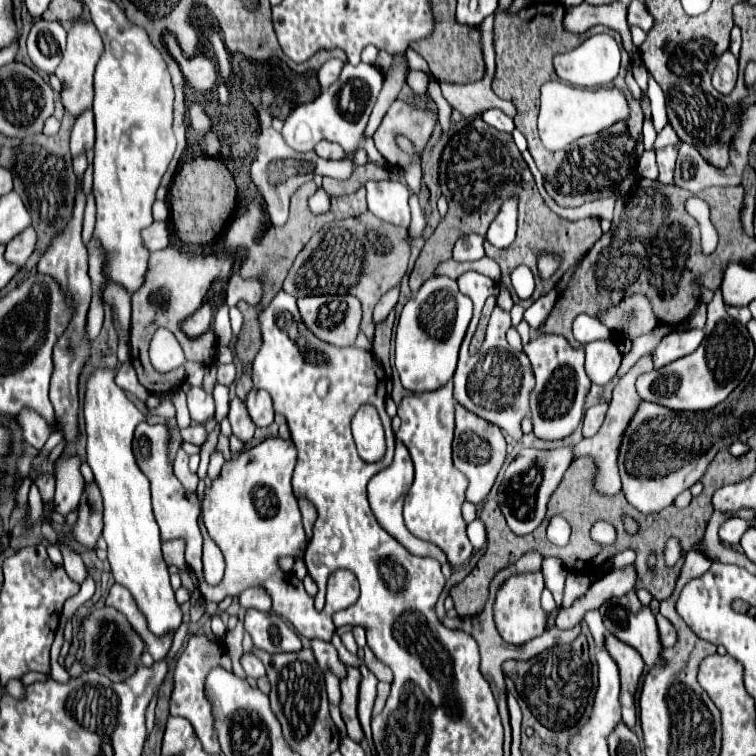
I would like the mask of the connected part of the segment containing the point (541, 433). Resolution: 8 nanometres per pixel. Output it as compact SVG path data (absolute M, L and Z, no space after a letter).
M538 335L524 345L528 355L536 387L530 397L530 415L534 417L534 433L540 439L562 439L568 437L584 419L584 405L590 391L590 379L584 371L584 349L574 349L562 335Z

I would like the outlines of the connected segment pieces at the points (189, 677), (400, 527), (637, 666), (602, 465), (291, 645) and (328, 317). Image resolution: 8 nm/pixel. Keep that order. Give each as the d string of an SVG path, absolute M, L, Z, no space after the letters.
M192 635L184 653L180 655L178 663L176 663L176 671L174 671L174 689L172 689L172 697L170 697L170 715L178 715L184 717L192 723L196 737L200 739L200 743L204 745L204 751L208 755L220 755L220 745L212 727L212 713L210 713L210 703L204 697L204 679L208 675L208 671L216 665L222 665L226 669L230 667L230 657L226 653L226 649L222 645L216 645L214 641L208 641L206 635Z
M396 441L396 453L394 453L394 461L390 467L382 469L380 473L376 473L370 483L368 483L368 501L370 501L370 507L372 507L372 513L374 517L378 519L380 527L386 529L394 539L398 539L404 547L410 549L410 553L418 553L420 557L432 557L436 561L440 561L440 564L447 562L445 553L432 543L428 541L420 541L418 537L414 537L406 527L404 527L403 519L403 505L404 497L410 489L414 479L414 469L412 469L412 459L408 457L408 449L404 447L404 443Z
M606 637L606 649L614 657L614 661L620 667L620 683L622 683L622 693L620 693L620 703L622 703L622 721L628 725L628 729L634 729L636 725L636 703L634 695L640 683L640 677L644 673L644 661L636 649L630 645L622 643L616 637Z
M646 355L642 357L620 381L618 385L614 387L614 395L612 395L612 401L610 401L610 409L608 409L608 415L604 419L604 425L600 427L600 431L592 437L592 439L582 439L578 445L576 445L576 457L582 457L582 455L592 455L596 465L598 465L598 477L596 477L596 489L600 489L600 493L604 495L616 495L620 491L620 473L618 473L618 451L620 451L620 443L622 443L622 437L626 433L626 427L630 425L638 405L640 405L640 395L636 393L636 379L642 375L642 373L648 373L652 371L652 359Z
M248 609L244 627L250 633L254 645L268 653L298 651L302 647L300 637L276 613L262 613L258 609Z
M316 295L298 299L298 309L304 323L320 337L338 347L354 345L360 321L362 305L352 295Z

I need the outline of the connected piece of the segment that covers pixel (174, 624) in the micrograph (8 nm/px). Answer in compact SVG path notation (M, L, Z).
M119 365L114 370L98 369L86 383L86 401L84 401L84 419L86 419L86 437L88 437L86 461L92 467L96 485L104 499L104 539L108 543L108 561L112 567L112 575L114 575L116 583L124 585L134 595L138 609L146 615L148 627L152 629L152 633L164 635L168 631L178 629L178 625L182 623L182 611L174 599L174 589L170 587L168 569L166 569L166 563L164 563L162 551L160 551L160 531L154 521L152 505L150 505L150 481L138 469L134 453L132 453L134 429L146 417L128 401L126 393L114 383L114 375L118 369Z

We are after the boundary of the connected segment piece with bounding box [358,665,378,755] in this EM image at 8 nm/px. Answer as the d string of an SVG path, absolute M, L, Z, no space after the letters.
M360 665L360 671L362 671L362 681L360 681L360 699L358 699L358 719L362 723L365 740L373 748L373 752L376 755L376 749L374 743L372 743L371 719L372 707L374 707L374 701L376 701L378 679L376 679L376 675L372 675L368 671L366 665Z

